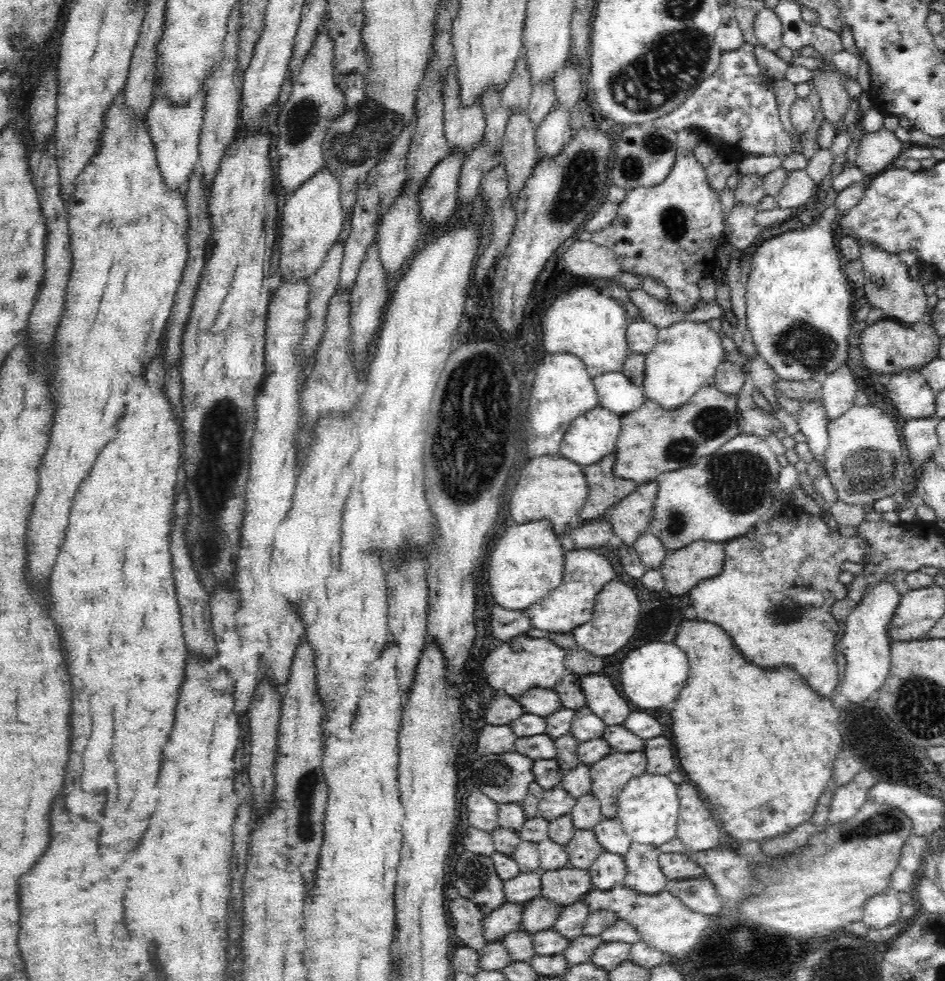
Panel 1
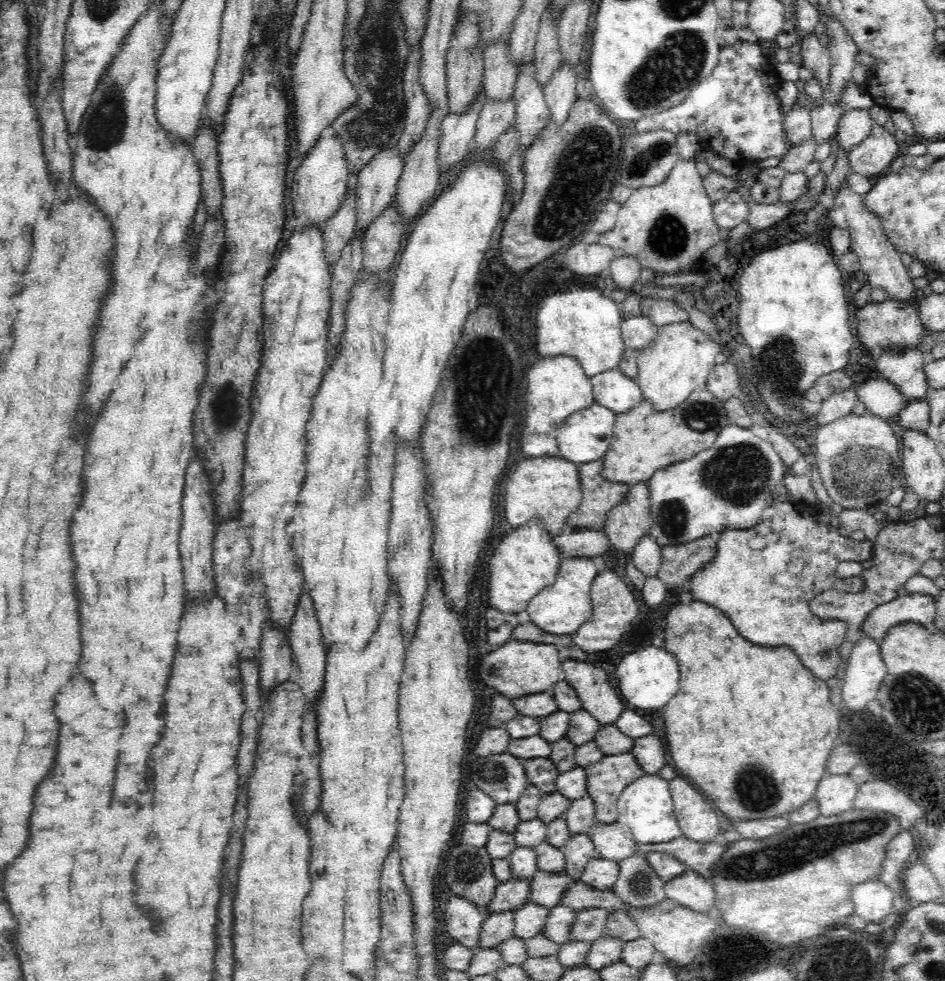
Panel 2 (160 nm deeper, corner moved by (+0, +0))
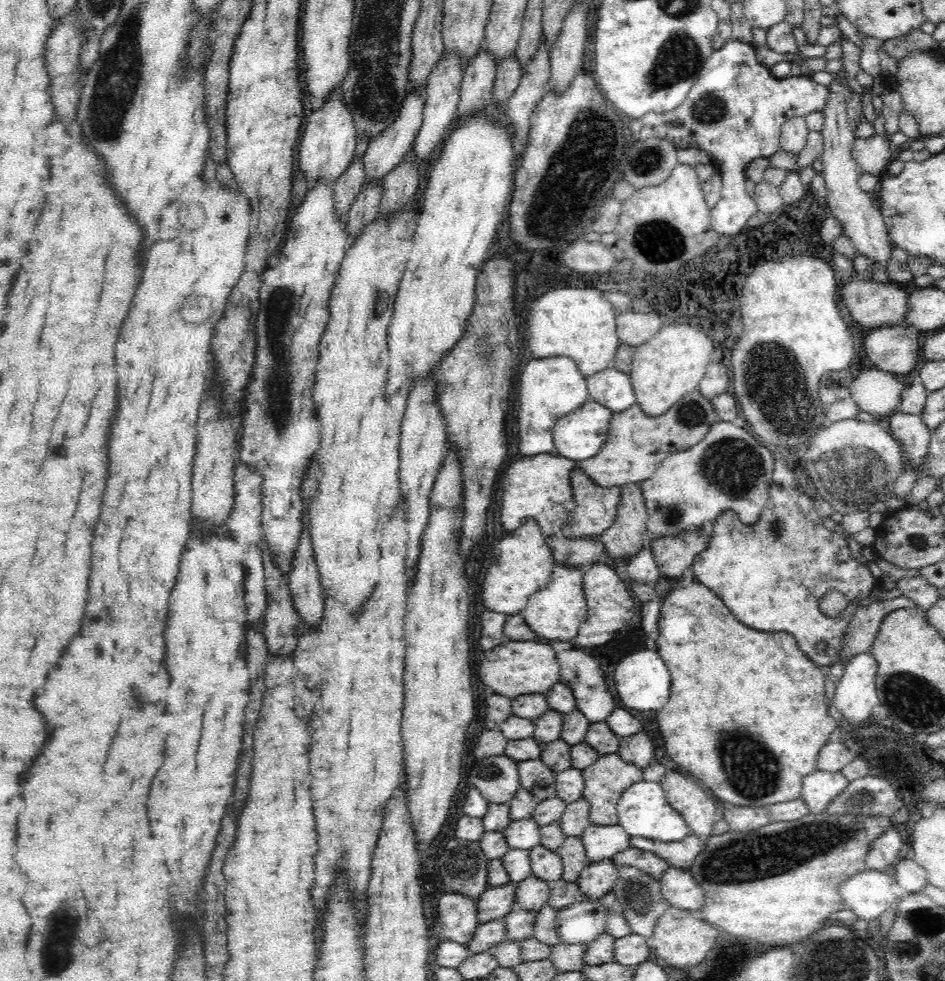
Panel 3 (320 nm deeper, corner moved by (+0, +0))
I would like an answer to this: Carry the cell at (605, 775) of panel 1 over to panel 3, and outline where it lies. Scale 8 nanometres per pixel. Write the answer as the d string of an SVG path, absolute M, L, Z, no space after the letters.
M616 752L599 756L594 764L583 768L581 771L585 780L583 798L590 803L590 824L601 826L618 825L617 803L619 796L631 784L643 780L643 768L622 760Z

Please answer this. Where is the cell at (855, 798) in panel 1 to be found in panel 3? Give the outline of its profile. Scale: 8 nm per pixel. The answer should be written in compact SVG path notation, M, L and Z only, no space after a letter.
M816 769L805 776L801 784L801 797L810 813L826 813L826 808L845 790L848 783L849 780L840 771L826 772Z

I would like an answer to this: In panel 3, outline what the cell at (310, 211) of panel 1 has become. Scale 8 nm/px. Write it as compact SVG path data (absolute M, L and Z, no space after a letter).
M338 87L336 91L332 92L322 108L314 111L310 117L307 118L306 130L302 134L300 142L300 152L298 152L298 160L300 160L300 170L304 172L304 176L314 182L316 178L328 178L330 182L324 182L327 186L333 186L342 174L349 168L351 159L354 158L356 152L357 139L355 138L355 120L351 118L350 110L347 110L346 103L342 102L342 87Z

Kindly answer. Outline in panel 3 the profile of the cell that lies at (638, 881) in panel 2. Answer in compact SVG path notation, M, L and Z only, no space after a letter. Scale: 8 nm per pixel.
M620 867L619 878L616 885L612 887L612 891L621 904L624 918L631 928L631 932L644 938L650 938L659 914L670 906L662 898L660 882L648 877L644 872L638 871L634 867Z

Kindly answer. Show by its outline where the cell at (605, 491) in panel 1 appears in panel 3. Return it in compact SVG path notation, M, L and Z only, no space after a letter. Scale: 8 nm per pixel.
M577 467L570 476L570 484L573 487L575 507L570 511L570 516L564 523L560 535L566 538L600 537L615 520L621 497L621 487L604 488L594 484L589 474Z

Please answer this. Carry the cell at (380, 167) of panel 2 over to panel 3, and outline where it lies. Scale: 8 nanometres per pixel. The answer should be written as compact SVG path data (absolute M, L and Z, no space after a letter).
M408 84L406 96L402 100L396 120L386 130L379 132L379 135L369 140L369 145L362 158L364 161L364 171L366 171L365 180L373 181L378 179L378 181L382 181L388 173L395 169L396 165L403 162L404 157L412 149L416 134L418 134L421 128L424 105L425 99L422 98L422 93Z

